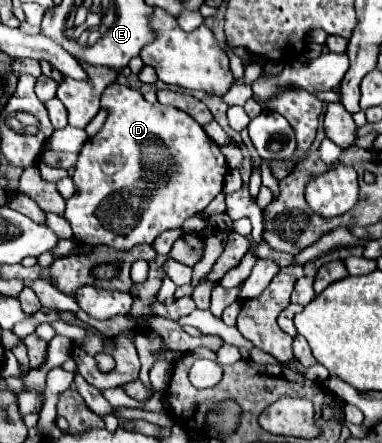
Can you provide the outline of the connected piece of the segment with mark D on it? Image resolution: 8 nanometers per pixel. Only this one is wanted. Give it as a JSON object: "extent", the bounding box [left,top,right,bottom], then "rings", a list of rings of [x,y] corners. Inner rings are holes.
{"extent":[64,82,228,250],"rings":[[[118,82],[104,90],[102,106],[108,108],[110,114],[100,132],[92,136],[80,150],[72,174],[76,196],[66,200],[64,218],[70,222],[78,242],[90,246],[106,244],[116,250],[128,250],[136,244],[152,244],[156,236],[166,230],[180,228],[186,218],[196,216],[216,198],[218,192],[222,192],[224,176],[228,172],[226,158],[220,152],[220,146],[206,136],[204,128],[196,124],[192,116],[172,106],[148,104],[138,90],[120,86]],[[132,172],[142,172],[134,184]]]}

